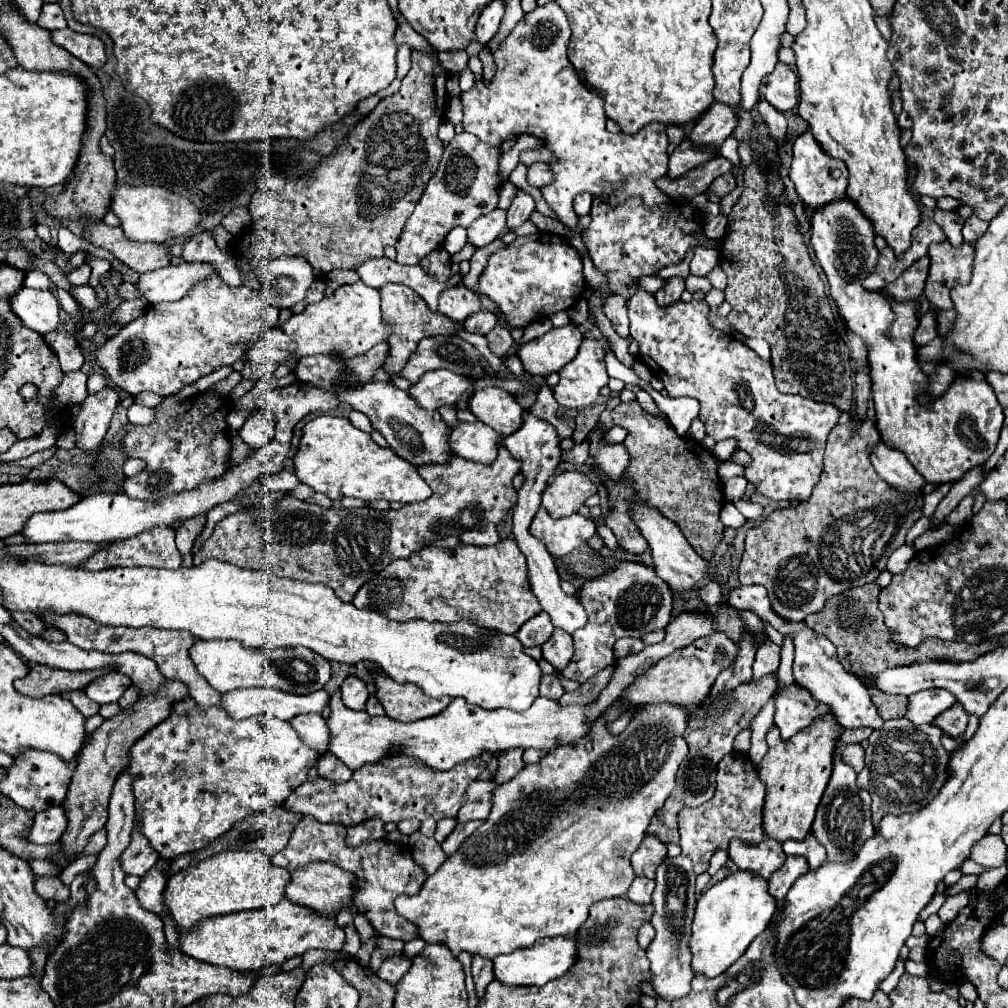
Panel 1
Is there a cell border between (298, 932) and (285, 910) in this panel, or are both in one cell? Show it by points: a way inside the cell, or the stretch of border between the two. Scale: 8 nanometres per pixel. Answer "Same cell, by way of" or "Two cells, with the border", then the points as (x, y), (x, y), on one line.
Same cell, by way of (291, 921)

